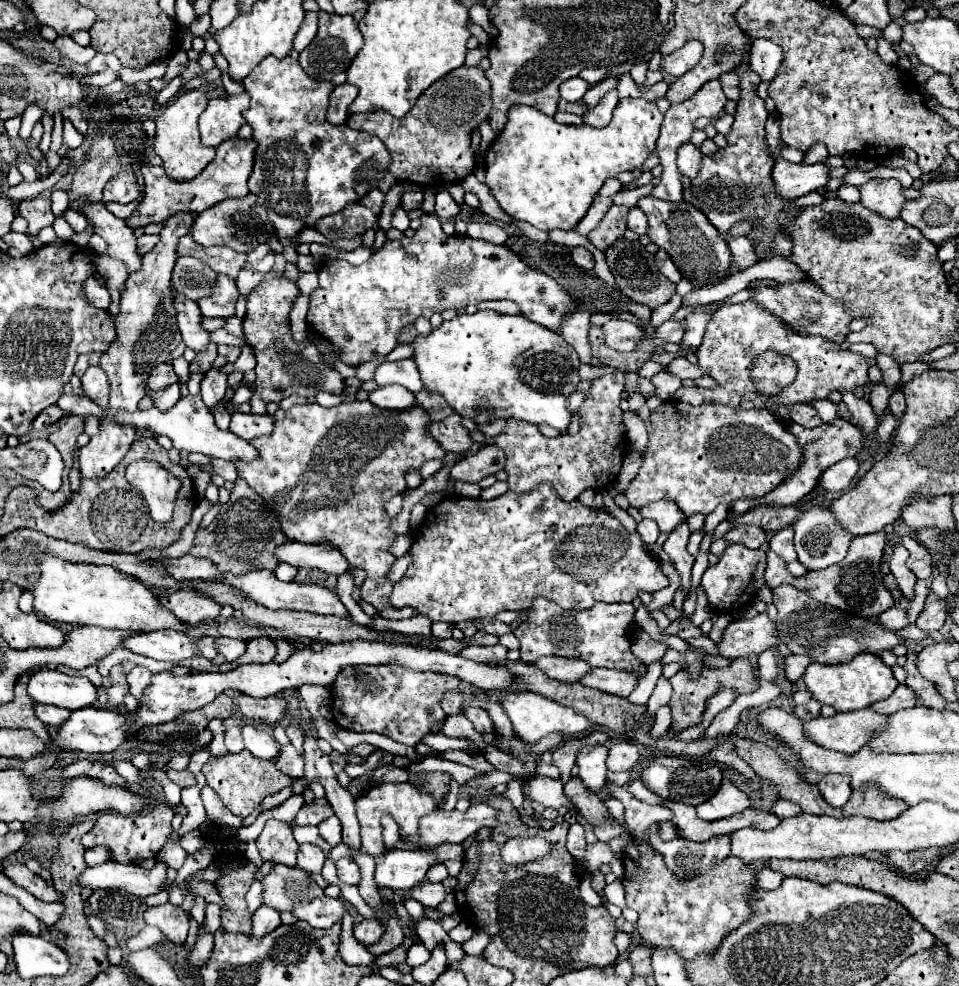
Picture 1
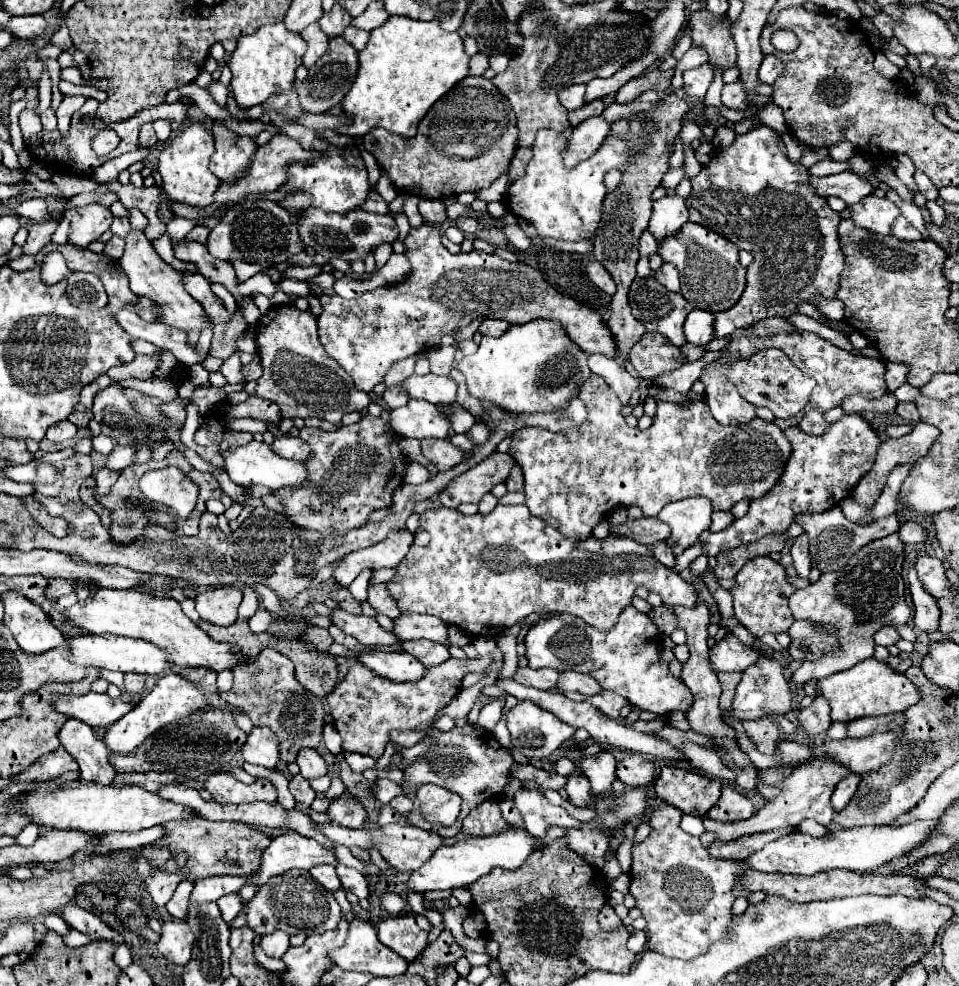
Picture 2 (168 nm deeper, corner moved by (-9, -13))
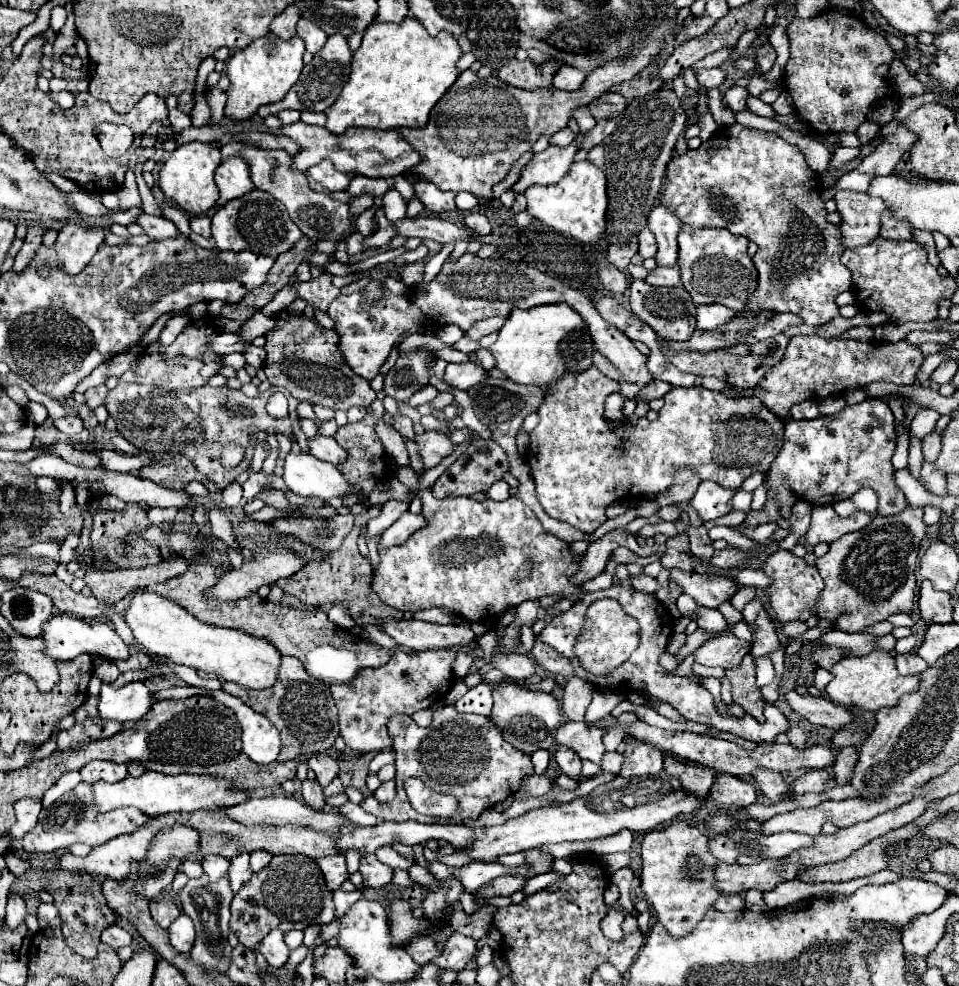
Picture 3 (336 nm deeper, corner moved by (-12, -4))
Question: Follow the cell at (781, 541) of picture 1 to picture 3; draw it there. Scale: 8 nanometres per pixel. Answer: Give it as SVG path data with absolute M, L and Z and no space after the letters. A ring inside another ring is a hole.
M814 505L812 509L812 519L808 531L802 535L802 543L806 549L814 549L818 543L832 543L840 539L844 533L858 531L866 527L874 517L868 513L854 513L848 519L838 517L838 513L830 505Z

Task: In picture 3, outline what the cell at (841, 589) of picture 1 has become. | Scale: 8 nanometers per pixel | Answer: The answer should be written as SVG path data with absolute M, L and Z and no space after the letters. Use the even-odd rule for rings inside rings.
M906 507L892 517L878 515L864 529L846 533L830 543L830 551L816 561L824 589L812 605L814 615L828 619L837 630L866 633L868 627L894 613L910 613L916 589L916 557L924 533L922 509Z

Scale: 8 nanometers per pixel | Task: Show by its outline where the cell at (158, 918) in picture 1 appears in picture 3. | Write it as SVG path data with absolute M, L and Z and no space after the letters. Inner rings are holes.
M180 913L174 923L170 925L168 929L168 935L170 935L170 943L176 951L180 953L188 953L192 949L192 943L194 943L194 925L192 921L188 919L188 915Z

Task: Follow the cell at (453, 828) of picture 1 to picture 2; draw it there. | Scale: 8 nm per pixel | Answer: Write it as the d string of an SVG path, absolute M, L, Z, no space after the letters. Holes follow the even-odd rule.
M329 822L329 824L315 824L315 830L319 830L323 836L327 836L331 842L347 846L347 848L351 848L351 846L359 846L363 850L377 848L381 852L381 856L385 858L385 862L389 862L399 872L413 872L413 870L417 870L441 846L441 836L439 834L427 832L427 830L421 830L421 828L415 828L415 826L409 826L405 822L387 824L383 828L371 828L371 830L363 830L363 828L351 830L351 828L337 826L337 824Z

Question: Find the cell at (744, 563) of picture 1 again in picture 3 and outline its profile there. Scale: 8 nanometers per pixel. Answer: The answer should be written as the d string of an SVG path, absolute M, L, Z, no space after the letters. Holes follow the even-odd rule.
M778 549L760 563L760 571L772 579L772 583L766 587L766 595L768 595L772 619L776 625L786 625L790 621L806 621L808 617L812 617L812 611L808 609L808 605L820 595L820 589L824 587L824 581L818 575L816 567L806 565L804 559L792 555L786 549Z

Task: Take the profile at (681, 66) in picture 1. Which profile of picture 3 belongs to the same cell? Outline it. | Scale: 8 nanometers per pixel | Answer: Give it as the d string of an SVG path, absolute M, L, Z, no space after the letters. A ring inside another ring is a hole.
M714 67L714 69L700 69L700 71L696 73L696 77L698 77L698 83L700 83L702 87L712 89L712 87L720 87L720 85L724 83L726 73L724 73L722 69Z

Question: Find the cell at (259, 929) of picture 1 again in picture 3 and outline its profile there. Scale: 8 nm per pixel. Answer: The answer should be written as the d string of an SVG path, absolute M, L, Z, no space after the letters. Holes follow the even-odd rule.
M280 929L268 933L262 941L260 941L260 953L266 957L266 961L274 967L282 967L288 961L290 949L284 943L284 933Z

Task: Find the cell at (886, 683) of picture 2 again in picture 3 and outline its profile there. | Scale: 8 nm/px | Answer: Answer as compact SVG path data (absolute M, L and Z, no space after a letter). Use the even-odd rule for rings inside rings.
M874 649L862 657L844 657L842 661L838 661L832 667L830 673L834 675L834 679L826 685L828 697L836 705L858 707L862 711L878 711L882 707L894 707L902 695L916 693L918 685L920 685L920 677L916 677L916 675L902 677L896 671L894 657L886 651L880 651L880 649Z

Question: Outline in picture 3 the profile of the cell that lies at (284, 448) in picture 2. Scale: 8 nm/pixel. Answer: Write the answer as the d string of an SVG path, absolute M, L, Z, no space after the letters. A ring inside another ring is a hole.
M316 435L316 437L308 439L308 449L310 449L310 455L314 455L316 459L322 459L322 461L328 461L334 465L344 461L344 457L346 457L344 449L332 437Z

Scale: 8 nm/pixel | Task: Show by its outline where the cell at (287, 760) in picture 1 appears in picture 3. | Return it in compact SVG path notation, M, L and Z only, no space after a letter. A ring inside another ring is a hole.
M310 779L302 781L300 795L308 805L312 805L312 809L322 809L324 807L324 795L322 795L322 787L320 787L318 781L310 781Z

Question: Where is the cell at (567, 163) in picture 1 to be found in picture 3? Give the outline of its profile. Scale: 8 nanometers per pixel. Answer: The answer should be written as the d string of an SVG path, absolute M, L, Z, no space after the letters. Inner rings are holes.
M578 161L570 167L568 175L564 175L558 183L554 185L530 185L526 191L524 191L524 197L528 201L528 213L538 217L540 221L544 221L548 227L556 229L558 233L566 235L566 237L574 237L576 241L580 243L596 243L600 239L600 235L604 233L604 215L606 215L606 205L608 205L608 199L606 199L606 175L604 171L600 171L592 161Z

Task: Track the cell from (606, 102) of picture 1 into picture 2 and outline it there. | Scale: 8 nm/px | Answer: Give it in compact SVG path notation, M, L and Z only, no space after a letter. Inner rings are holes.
M601 116L589 118L579 126L575 126L571 134L571 142L563 154L565 166L573 168L577 162L583 162L585 158L593 156L603 144L607 134L609 134L609 124Z

